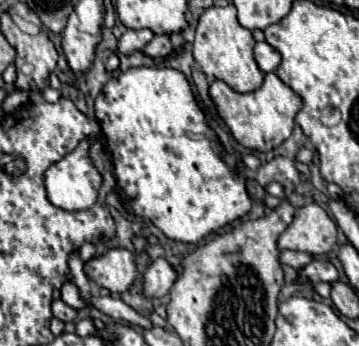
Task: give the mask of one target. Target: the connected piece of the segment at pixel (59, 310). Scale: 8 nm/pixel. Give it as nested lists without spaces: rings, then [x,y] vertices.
[[[58,299],[58,301],[52,301],[52,313],[54,313],[54,317],[56,319],[60,319],[60,321],[74,321],[76,319],[76,309],[72,309],[72,307],[68,307],[62,299]]]

